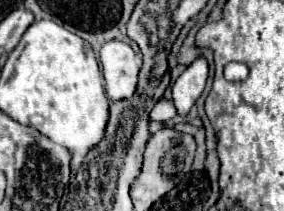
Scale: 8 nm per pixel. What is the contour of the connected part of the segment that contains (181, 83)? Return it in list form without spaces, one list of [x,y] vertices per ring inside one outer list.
[[[196,59],[174,83],[172,83],[172,103],[178,115],[186,115],[200,93],[204,91],[208,77],[208,65],[204,59]]]

